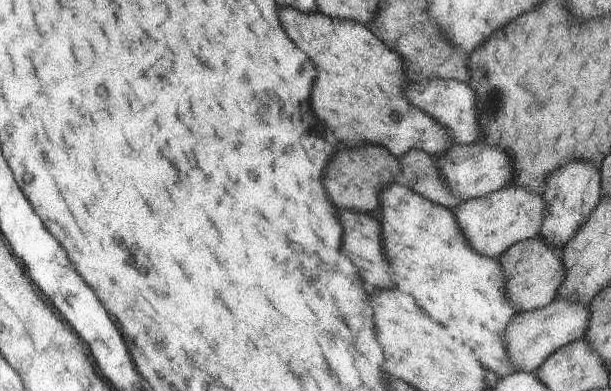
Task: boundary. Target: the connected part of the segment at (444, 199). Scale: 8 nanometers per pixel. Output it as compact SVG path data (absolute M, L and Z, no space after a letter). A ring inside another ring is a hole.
M410 149L395 159L398 163L395 180L397 183L449 209L463 201L442 181L442 176L438 173L437 166L428 153Z

